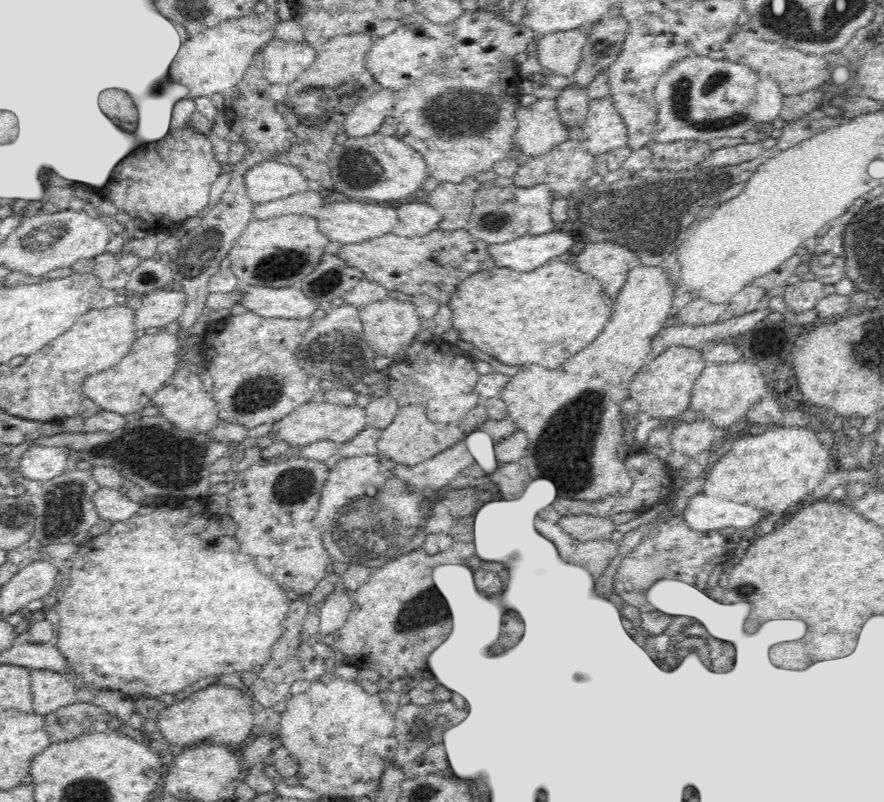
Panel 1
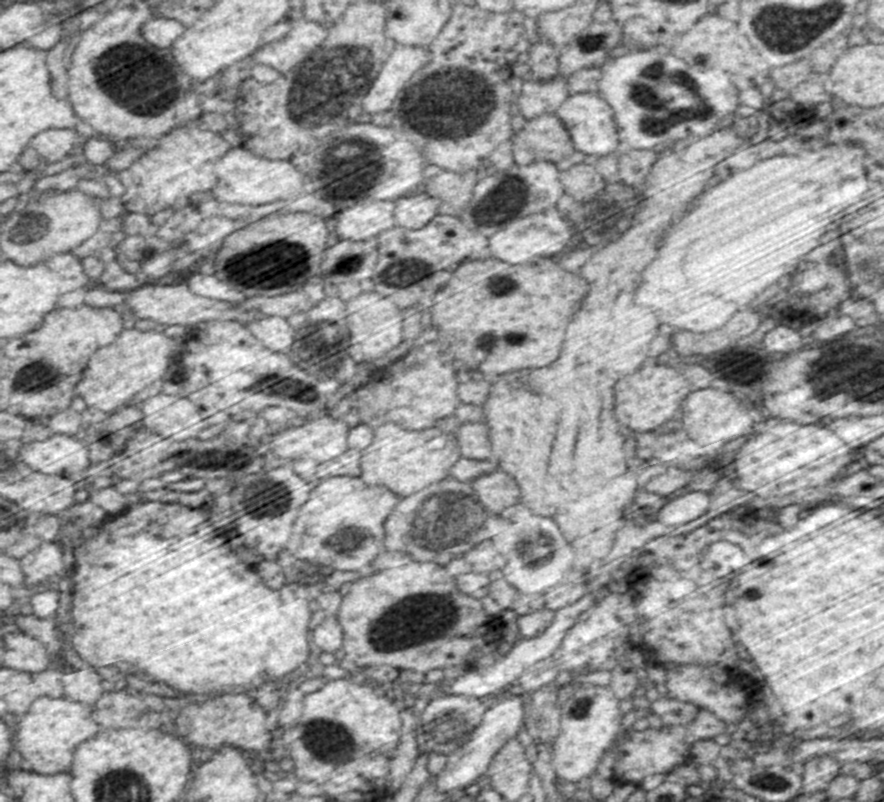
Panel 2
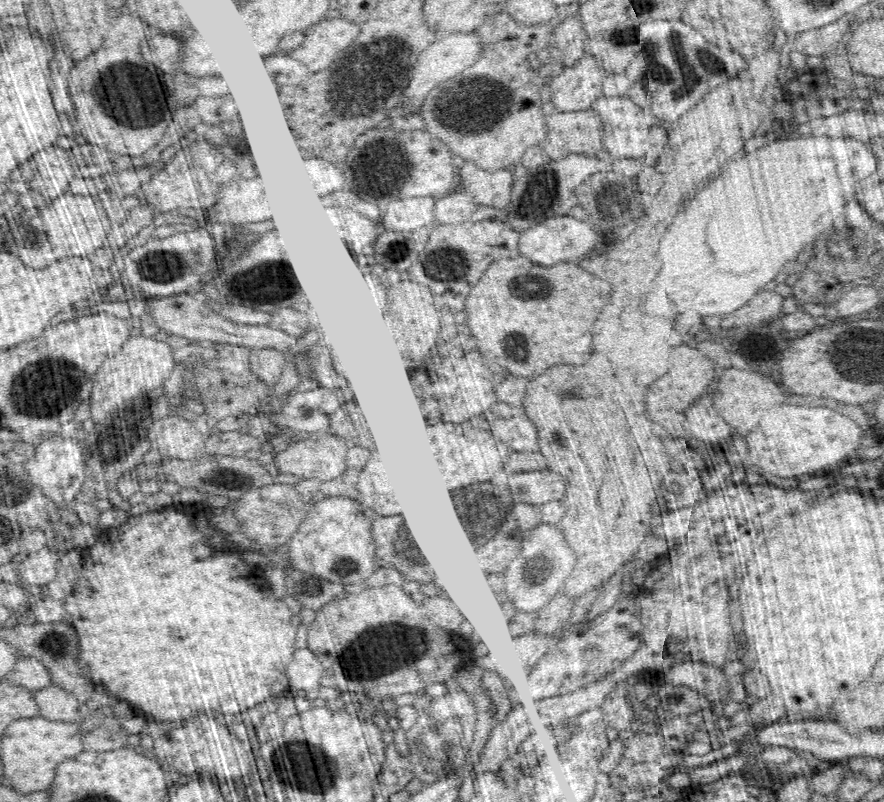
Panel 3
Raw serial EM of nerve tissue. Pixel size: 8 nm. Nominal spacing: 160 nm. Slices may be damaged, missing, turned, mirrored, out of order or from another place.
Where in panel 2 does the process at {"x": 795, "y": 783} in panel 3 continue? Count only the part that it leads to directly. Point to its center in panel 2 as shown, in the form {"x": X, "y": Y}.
{"x": 819, "y": 772}

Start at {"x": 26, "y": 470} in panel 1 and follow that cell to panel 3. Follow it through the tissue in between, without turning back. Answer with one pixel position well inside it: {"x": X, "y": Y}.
{"x": 58, "y": 467}

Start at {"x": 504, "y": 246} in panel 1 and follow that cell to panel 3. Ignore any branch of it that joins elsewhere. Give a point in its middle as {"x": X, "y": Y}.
{"x": 563, "y": 239}

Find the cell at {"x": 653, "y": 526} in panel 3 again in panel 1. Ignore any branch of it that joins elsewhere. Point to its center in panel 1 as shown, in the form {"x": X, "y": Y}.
{"x": 703, "y": 514}

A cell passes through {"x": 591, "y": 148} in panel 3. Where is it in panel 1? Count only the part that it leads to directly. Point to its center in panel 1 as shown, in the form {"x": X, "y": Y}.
{"x": 566, "y": 169}

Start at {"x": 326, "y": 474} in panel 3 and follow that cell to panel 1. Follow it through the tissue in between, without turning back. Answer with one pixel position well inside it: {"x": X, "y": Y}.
{"x": 313, "y": 421}

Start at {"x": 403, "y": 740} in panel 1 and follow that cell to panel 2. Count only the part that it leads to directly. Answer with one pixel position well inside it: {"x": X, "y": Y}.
{"x": 449, "y": 722}

